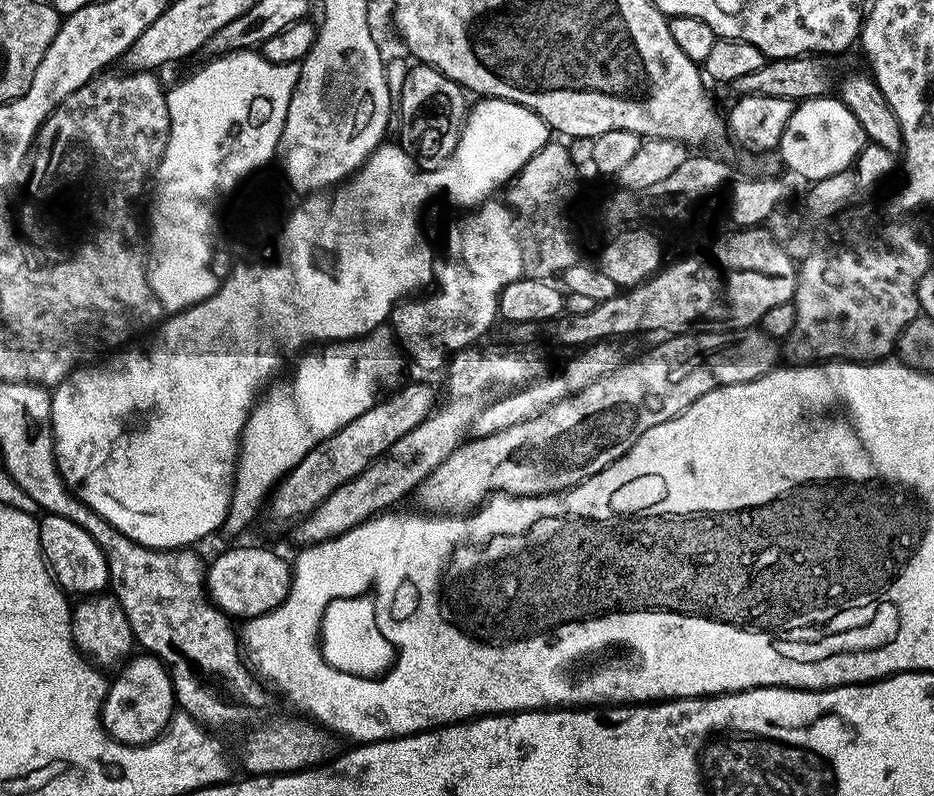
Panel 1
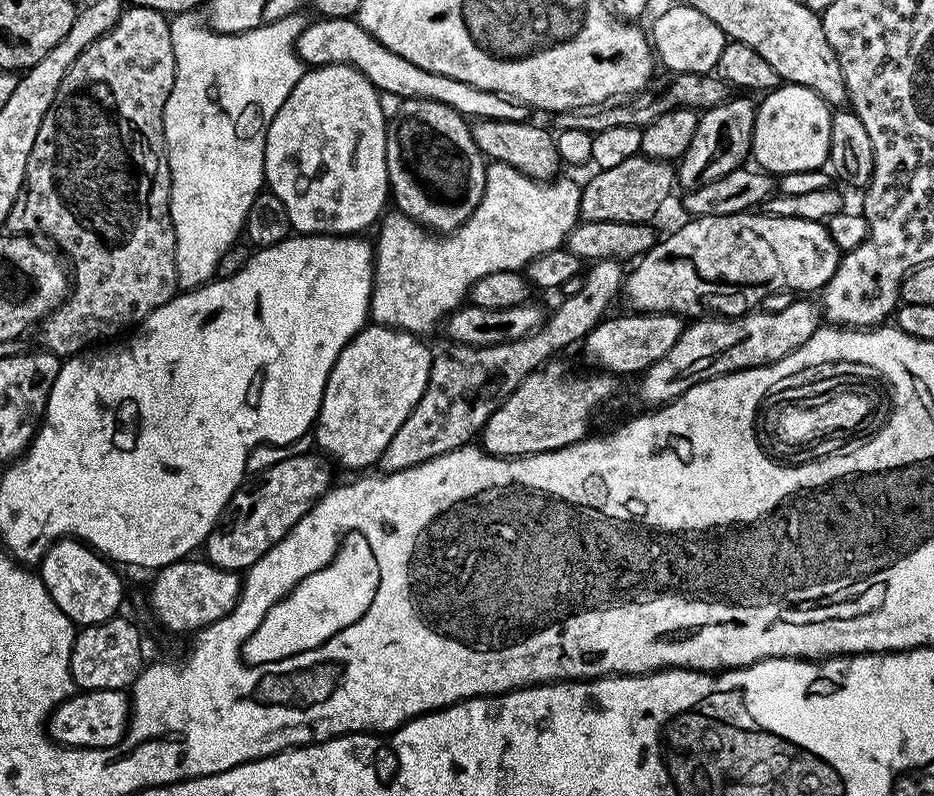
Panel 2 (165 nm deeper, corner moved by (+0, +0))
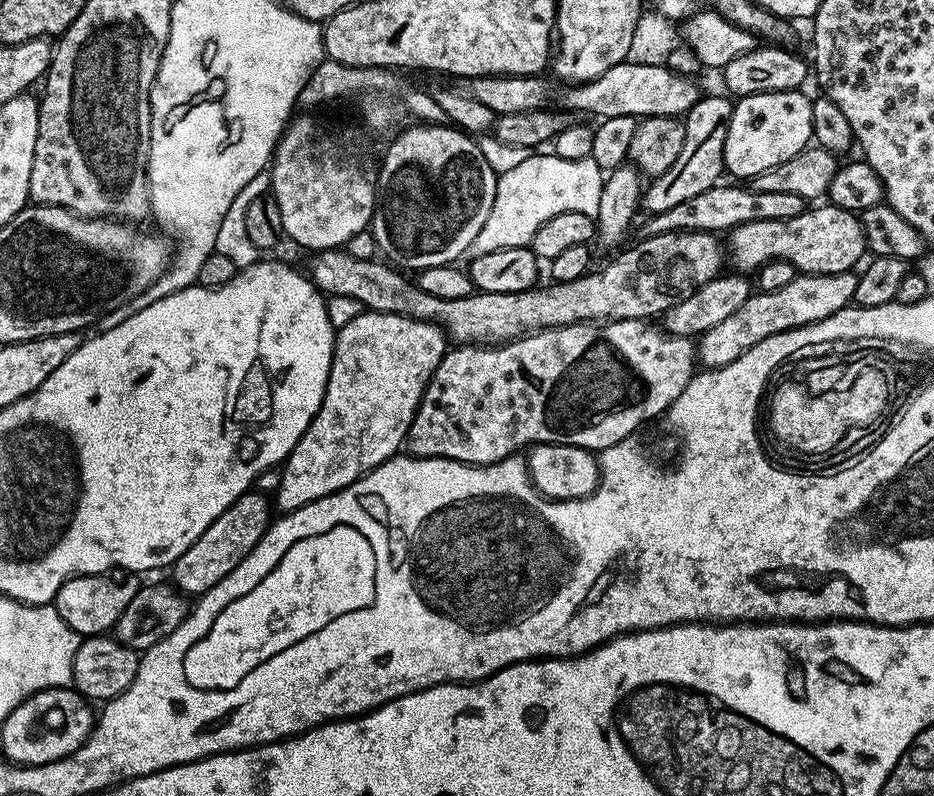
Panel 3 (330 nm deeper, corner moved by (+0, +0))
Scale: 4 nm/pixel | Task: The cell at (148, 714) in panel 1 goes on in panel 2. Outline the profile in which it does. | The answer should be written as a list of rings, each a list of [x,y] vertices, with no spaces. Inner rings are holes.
[[[81,691],[63,700],[46,721],[46,731],[51,740],[66,748],[113,748],[130,732],[130,696],[127,691]]]

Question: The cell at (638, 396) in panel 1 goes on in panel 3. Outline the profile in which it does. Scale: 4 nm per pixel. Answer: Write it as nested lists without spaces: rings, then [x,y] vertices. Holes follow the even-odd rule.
[[[855,271],[843,272],[842,274],[798,274],[794,279],[776,290],[764,292],[753,291],[750,298],[746,298],[746,303],[737,310],[735,314],[730,314],[730,318],[725,318],[719,326],[714,326],[714,330],[705,332],[698,340],[698,360],[705,369],[721,368],[746,354],[750,346],[758,346],[758,342],[766,342],[770,334],[782,334],[786,330],[794,330],[798,326],[806,326],[818,322],[822,318],[830,318],[830,314],[838,314],[838,310],[849,307],[855,301],[858,290],[859,275]]]

